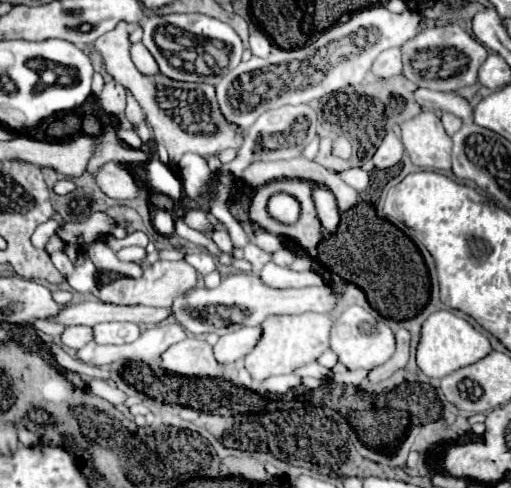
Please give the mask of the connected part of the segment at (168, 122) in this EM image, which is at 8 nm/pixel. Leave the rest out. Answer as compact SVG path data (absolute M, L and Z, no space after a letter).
M121 21L115 29L101 35L95 43L89 45L93 53L99 53L103 57L105 69L117 83L127 87L133 97L139 101L147 115L147 123L153 129L153 139L167 147L171 163L179 163L183 153L219 153L221 149L233 147L239 149L245 141L243 129L235 123L229 123L217 103L215 87L213 85L201 85L201 83L179 83L169 77L143 77L137 73L131 57L129 57L129 33L127 23Z

